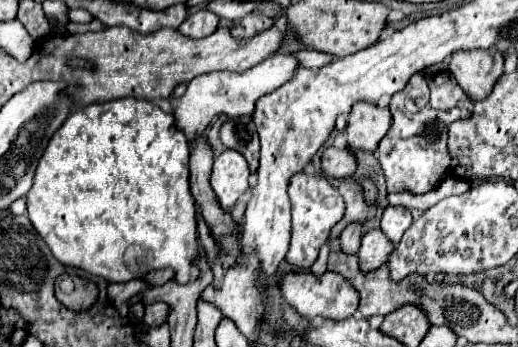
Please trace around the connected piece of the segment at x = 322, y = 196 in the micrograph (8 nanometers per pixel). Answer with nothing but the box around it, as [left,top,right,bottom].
[286,172,344,270]

